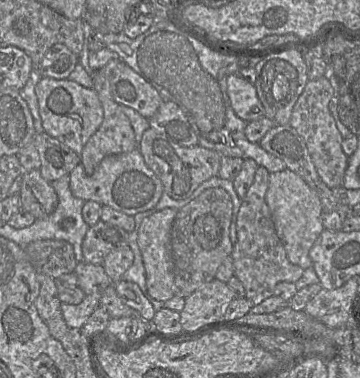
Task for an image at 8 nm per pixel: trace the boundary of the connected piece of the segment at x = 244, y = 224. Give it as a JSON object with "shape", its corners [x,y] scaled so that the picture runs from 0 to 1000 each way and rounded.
{"shape":[[[717,439],[697,492],[689,497],[678,524],[669,526],[656,577],[658,627],[639,672],[650,730],[672,749],[681,788],[700,807],[717,807],[758,783],[761,759],[775,746],[825,746],[844,714],[800,688],[789,648],[767,616],[736,526],[744,479],[747,452],[731,439]]]}

